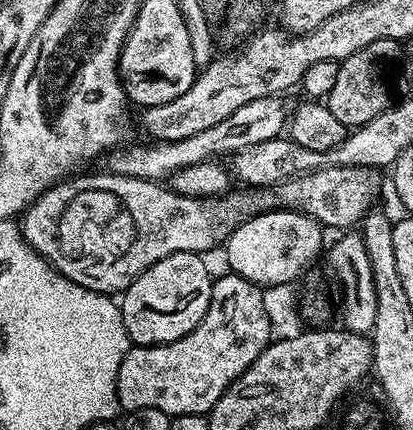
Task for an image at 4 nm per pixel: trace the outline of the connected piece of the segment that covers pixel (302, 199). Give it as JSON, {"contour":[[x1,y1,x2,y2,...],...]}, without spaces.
{"contour":[[325,165,322,169,316,169,310,173,301,173,297,177,287,179,278,185,262,185,260,187,241,187,236,191,230,191,220,197,184,197,178,193,173,192,172,189,166,187,164,184,156,181,144,181,143,179,135,179,134,177,124,177,123,175,115,175,108,171,102,173,93,173,90,177,81,177,82,175,74,176,72,179,66,179,46,191,43,195,39,195,33,200,32,205,25,210,23,216,20,218,19,224,21,226,21,234,25,237,25,242,28,243,38,257,44,257,53,268,58,269,59,272,67,279,71,279,75,283,79,283,83,287,87,287,96,293,103,293,106,295,117,295,129,288,139,275,143,275,143,271,147,271,155,263,159,263,159,259,167,259,167,255,175,255,176,253,199,253,202,255,208,254,208,249,213,249,222,244,225,238,232,233,233,228,237,225,242,225,248,217,253,217,257,213,264,213,270,209,292,209,295,213,305,213,308,217,313,217,323,227,329,225,336,231,345,231,350,227,356,226,361,218,374,208,377,196,381,193,381,177,378,170,368,169,363,165]]}

